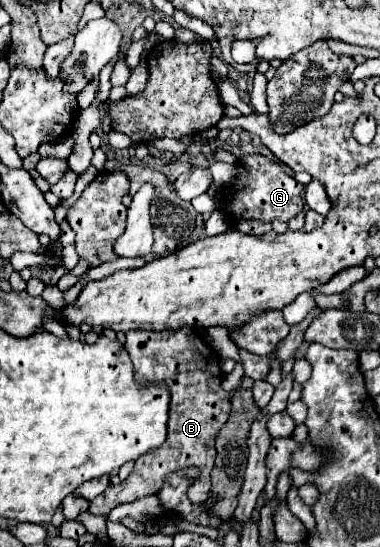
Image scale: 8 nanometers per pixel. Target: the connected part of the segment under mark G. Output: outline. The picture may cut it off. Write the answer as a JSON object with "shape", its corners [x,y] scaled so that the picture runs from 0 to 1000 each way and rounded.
{"shape":[[[653,282],[626,289],[626,322],[621,322],[621,333],[605,344],[595,344],[589,369],[600,373],[595,388],[616,410],[632,402],[758,406],[784,388],[800,384],[795,351],[800,351],[800,340],[779,333],[768,322],[758,322],[732,296],[705,293],[689,282]]]}

